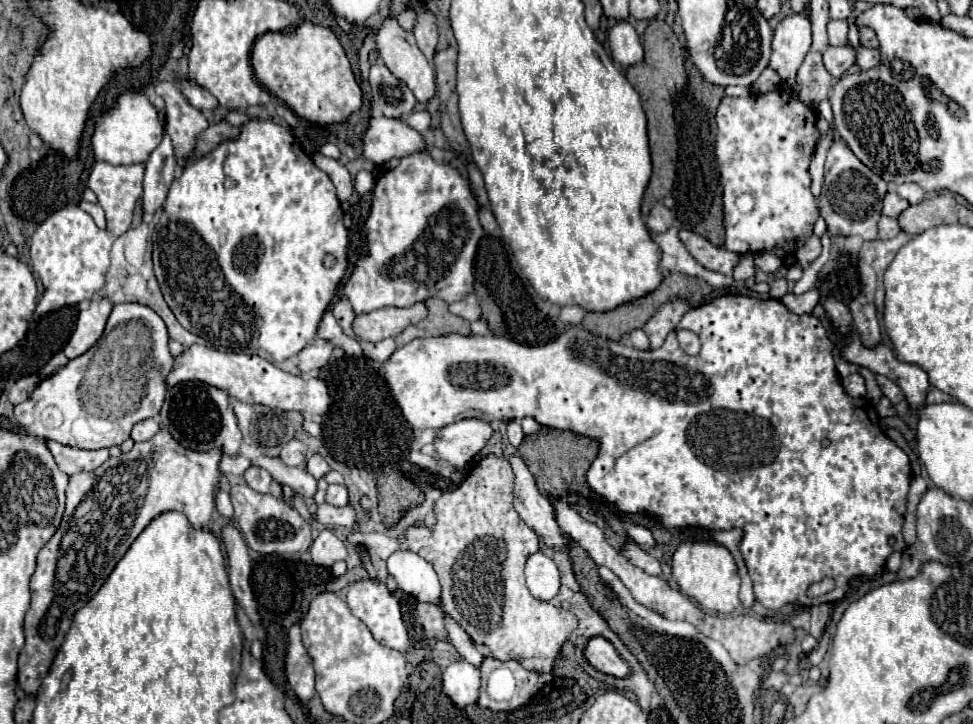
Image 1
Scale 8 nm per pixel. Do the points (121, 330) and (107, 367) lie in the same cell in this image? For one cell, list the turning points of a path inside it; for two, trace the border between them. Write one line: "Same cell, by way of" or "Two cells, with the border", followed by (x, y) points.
Same cell, by way of (111, 367)

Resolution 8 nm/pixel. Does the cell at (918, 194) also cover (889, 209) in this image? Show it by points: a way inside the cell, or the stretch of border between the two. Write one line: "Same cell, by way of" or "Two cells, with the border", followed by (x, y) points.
Two cells, with the border (894, 187), (895, 191), (902, 198), (908, 200), (908, 202), (911, 205)

